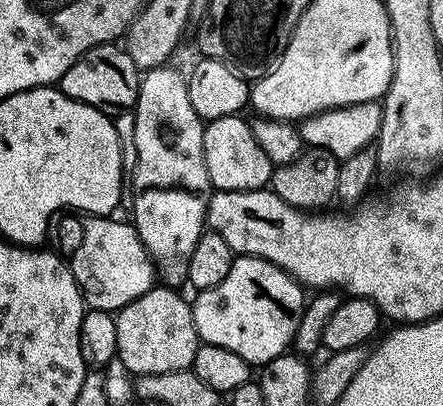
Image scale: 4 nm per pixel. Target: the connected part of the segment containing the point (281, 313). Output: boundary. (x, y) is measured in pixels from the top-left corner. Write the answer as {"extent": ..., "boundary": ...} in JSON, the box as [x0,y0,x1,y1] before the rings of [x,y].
{"extent":[193,255,308,365],"boundary":[[[255,255],[235,258],[232,269],[228,269],[228,277],[224,277],[220,285],[197,292],[193,297],[199,340],[220,345],[220,349],[232,349],[236,357],[244,357],[251,365],[265,365],[287,354],[308,302],[302,284],[284,269]]]}

